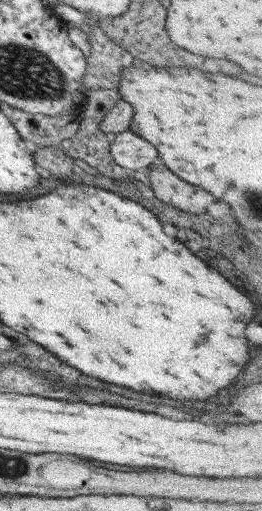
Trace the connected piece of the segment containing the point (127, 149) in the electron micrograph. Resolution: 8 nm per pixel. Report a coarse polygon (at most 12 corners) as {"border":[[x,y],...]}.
{"border":[[130,129],[116,134],[110,153],[117,165],[146,171],[157,149]]}

